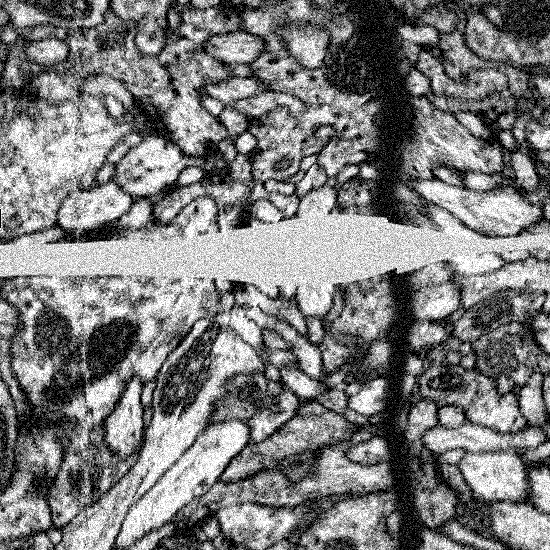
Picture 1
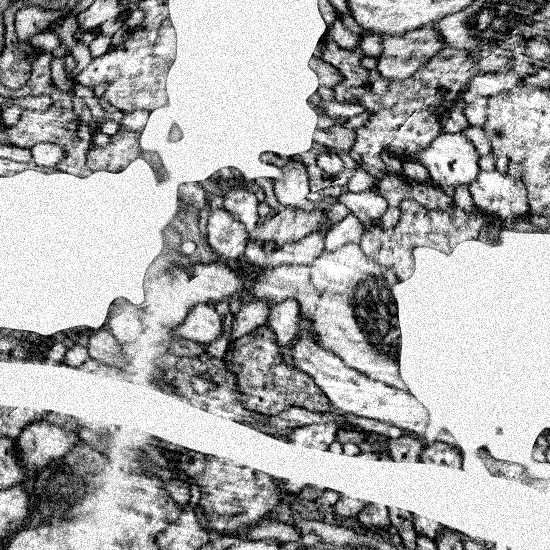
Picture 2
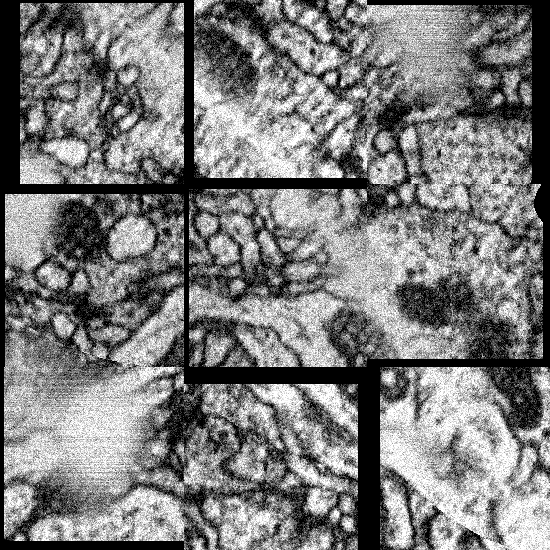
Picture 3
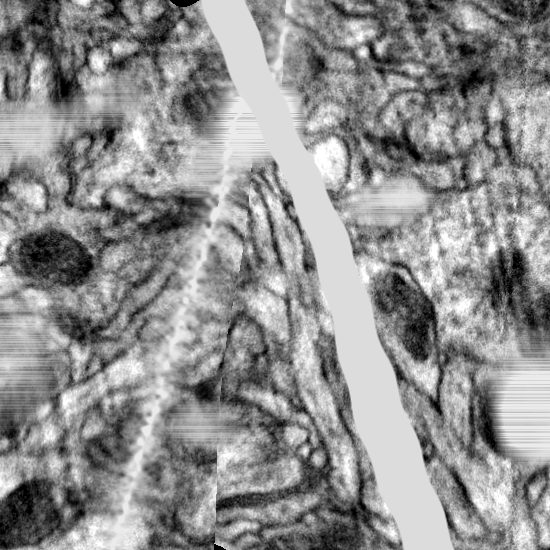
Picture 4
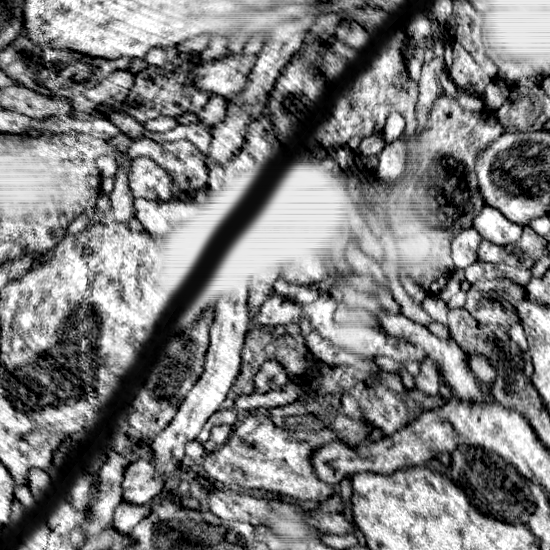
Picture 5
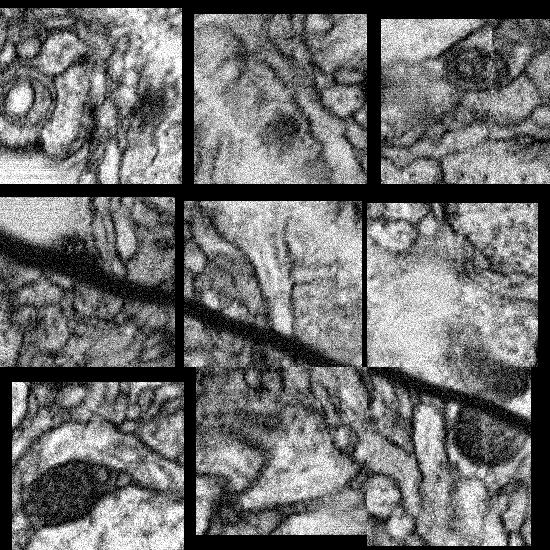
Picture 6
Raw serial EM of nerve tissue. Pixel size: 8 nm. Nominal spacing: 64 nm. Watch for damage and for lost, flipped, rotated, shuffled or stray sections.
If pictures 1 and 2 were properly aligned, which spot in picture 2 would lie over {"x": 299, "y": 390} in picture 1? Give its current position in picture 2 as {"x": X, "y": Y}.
{"x": 268, "y": 315}

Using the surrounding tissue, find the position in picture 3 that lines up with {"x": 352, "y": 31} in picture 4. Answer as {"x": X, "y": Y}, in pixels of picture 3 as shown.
{"x": 322, "y": 58}

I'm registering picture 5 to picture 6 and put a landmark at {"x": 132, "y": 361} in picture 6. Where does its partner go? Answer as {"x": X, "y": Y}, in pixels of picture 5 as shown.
{"x": 410, "y": 336}

